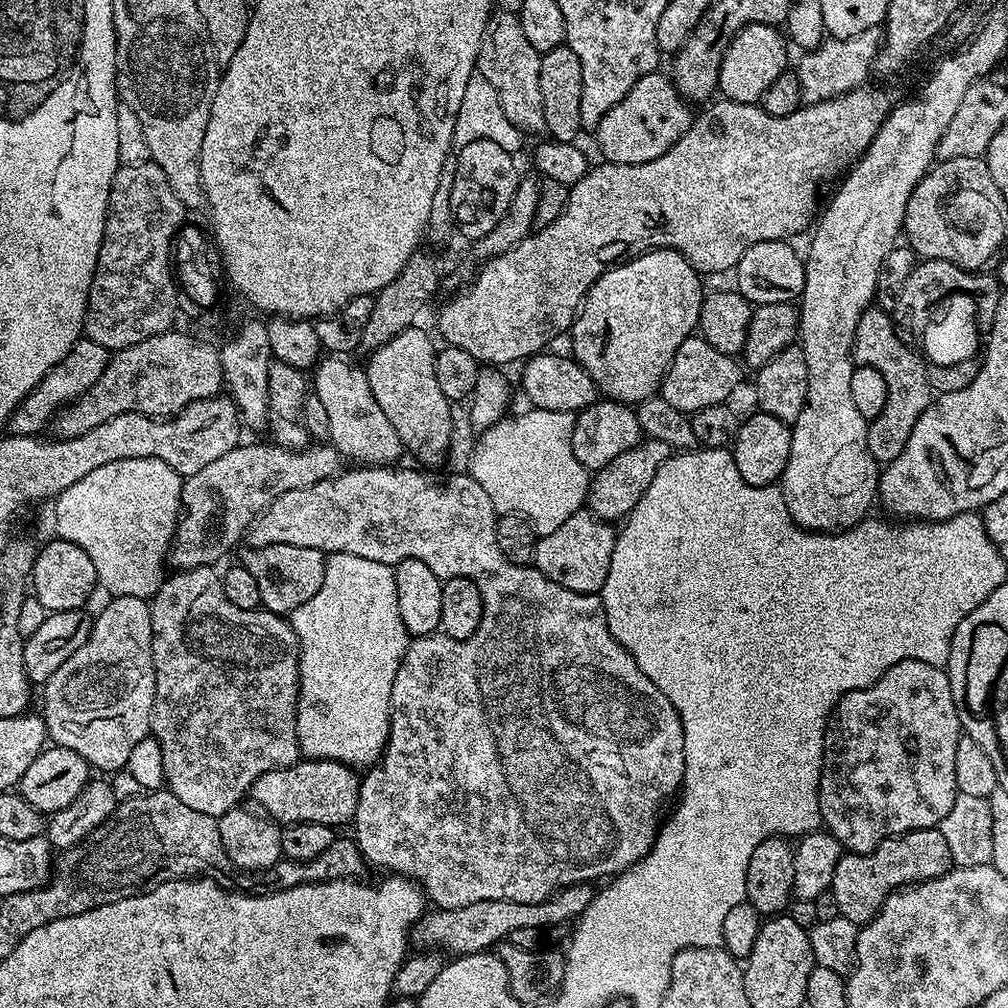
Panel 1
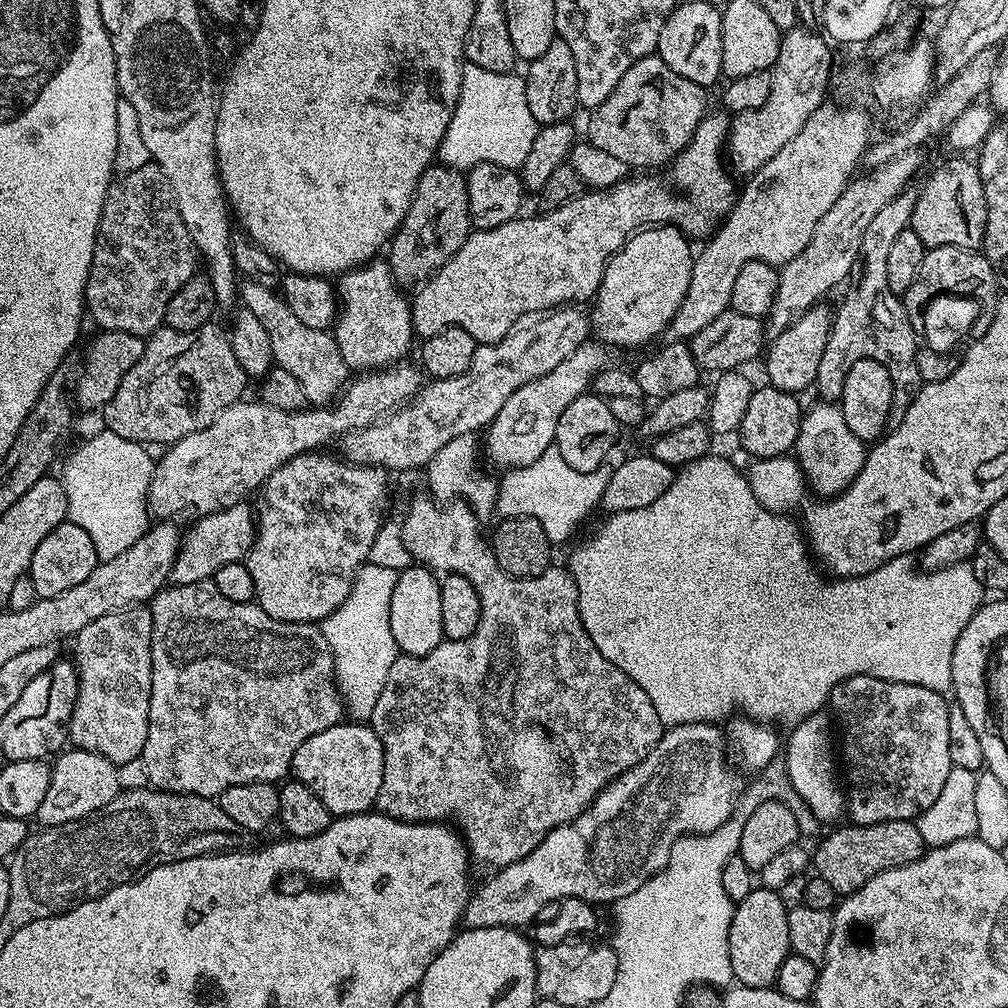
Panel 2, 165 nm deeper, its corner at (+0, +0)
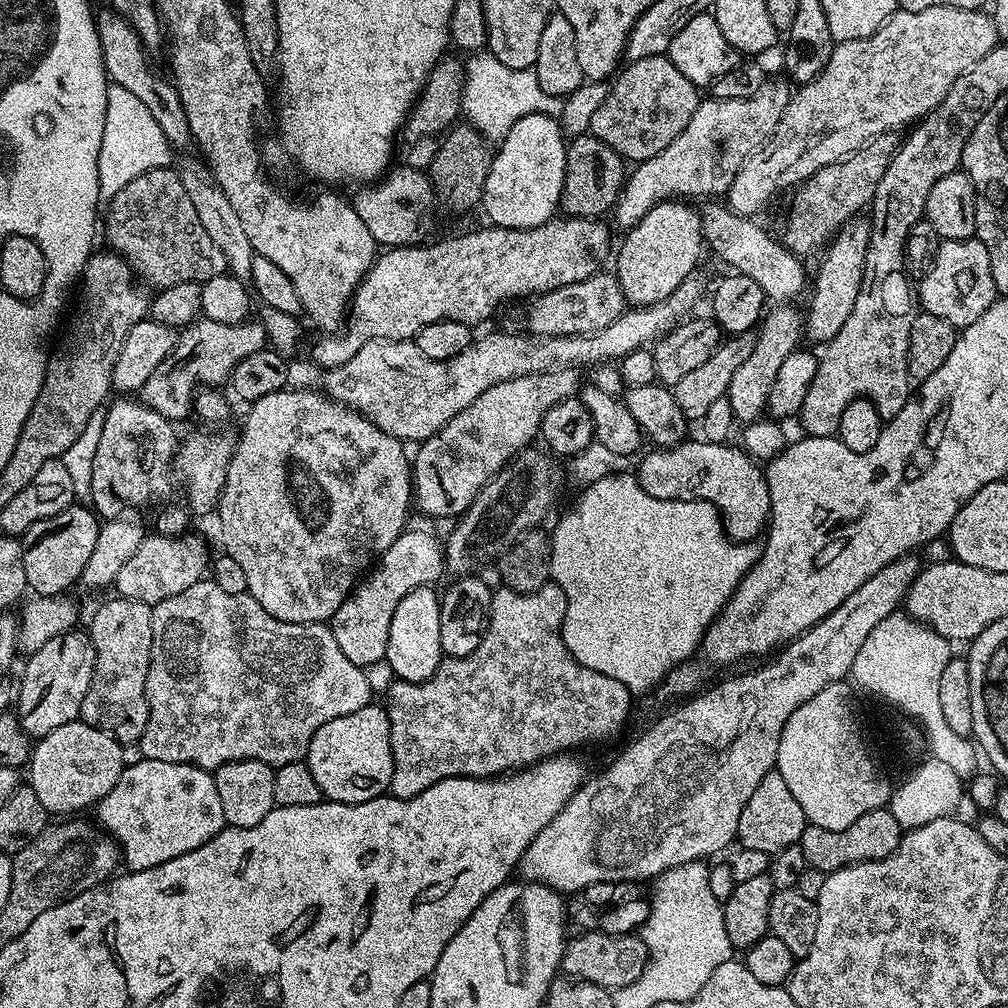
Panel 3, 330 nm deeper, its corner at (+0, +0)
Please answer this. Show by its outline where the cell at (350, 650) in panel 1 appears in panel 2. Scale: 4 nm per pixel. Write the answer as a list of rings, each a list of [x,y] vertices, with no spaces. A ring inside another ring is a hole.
[[[365,564],[346,600],[320,624],[335,660],[337,688],[346,701],[347,713],[358,722],[371,719],[378,694],[382,694],[390,668],[400,655],[390,630],[390,594],[394,594],[397,575],[398,572],[389,567]]]

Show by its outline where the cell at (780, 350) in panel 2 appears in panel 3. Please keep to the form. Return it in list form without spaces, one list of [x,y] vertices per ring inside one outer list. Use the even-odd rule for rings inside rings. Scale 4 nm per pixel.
[[[861,214],[847,220],[836,231],[830,243],[823,249],[824,257],[820,260],[820,269],[816,272],[816,285],[811,285],[812,302],[806,312],[806,336],[817,346],[823,346],[842,330],[846,318],[850,318],[850,310],[854,310],[854,301],[858,299],[858,290],[862,290],[864,263],[866,262],[866,246],[870,246],[871,219]]]

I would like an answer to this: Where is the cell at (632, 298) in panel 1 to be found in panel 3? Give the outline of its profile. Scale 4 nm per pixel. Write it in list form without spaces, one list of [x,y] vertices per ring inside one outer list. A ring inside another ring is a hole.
[[[676,198],[664,200],[660,204],[655,204],[633,228],[627,229],[625,236],[628,237],[621,242],[620,253],[616,256],[614,275],[622,286],[622,294],[629,305],[645,308],[647,304],[662,302],[670,294],[674,294],[674,290],[678,290],[680,283],[691,272],[697,271],[699,264],[696,263],[700,260],[700,251],[705,251],[706,241],[700,213],[688,204],[691,203],[681,202]]]

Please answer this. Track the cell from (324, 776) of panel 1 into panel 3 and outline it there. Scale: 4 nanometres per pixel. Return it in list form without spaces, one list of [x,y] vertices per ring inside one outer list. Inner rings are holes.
[[[373,702],[362,706],[362,710],[354,710],[354,714],[342,714],[342,718],[334,718],[326,722],[326,726],[318,726],[314,738],[310,738],[306,763],[310,774],[314,774],[314,782],[318,782],[321,797],[337,800],[343,804],[357,804],[373,800],[389,791],[394,762],[390,746],[390,718],[387,707]]]

